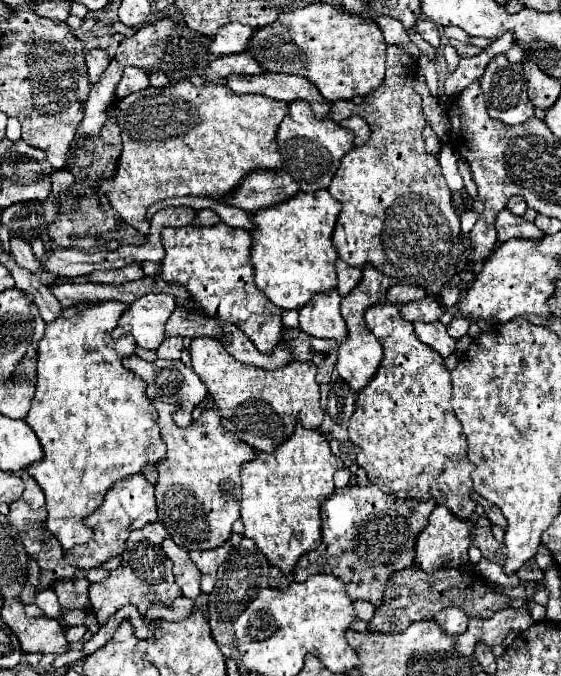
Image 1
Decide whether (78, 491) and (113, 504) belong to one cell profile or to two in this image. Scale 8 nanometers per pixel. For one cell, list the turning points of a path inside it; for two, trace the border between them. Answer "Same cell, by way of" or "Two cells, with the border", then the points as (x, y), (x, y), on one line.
Two cells, with the border (91, 538), (93, 531), (84, 523), (84, 519), (100, 508), (108, 491), (117, 482), (123, 481), (130, 475), (139, 474)

